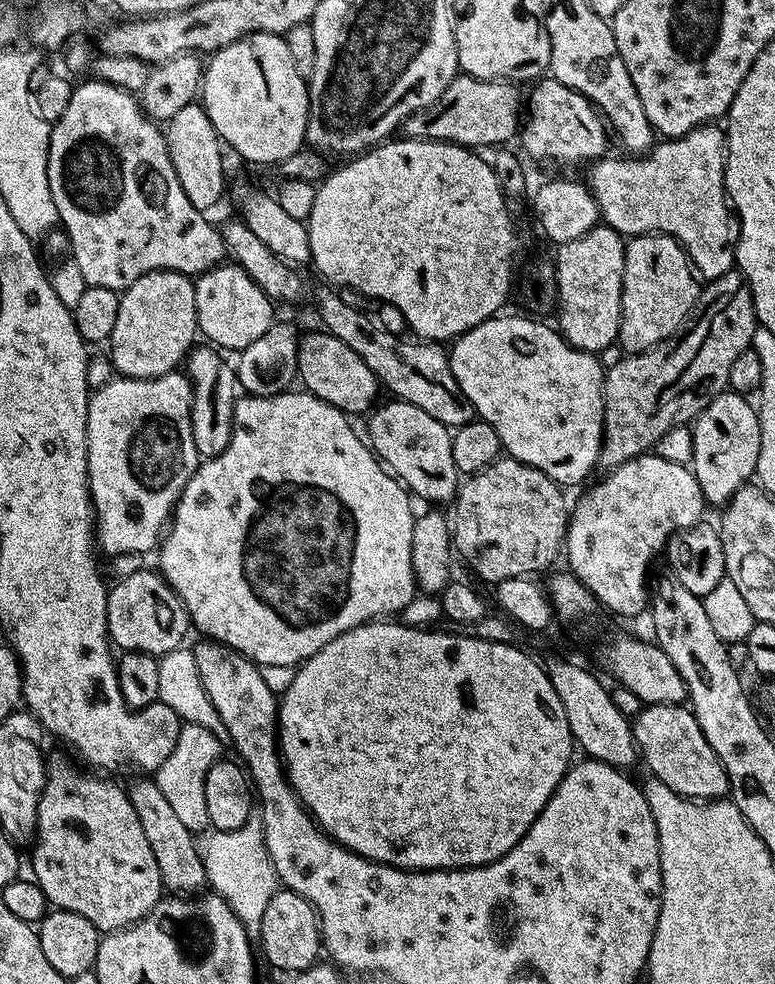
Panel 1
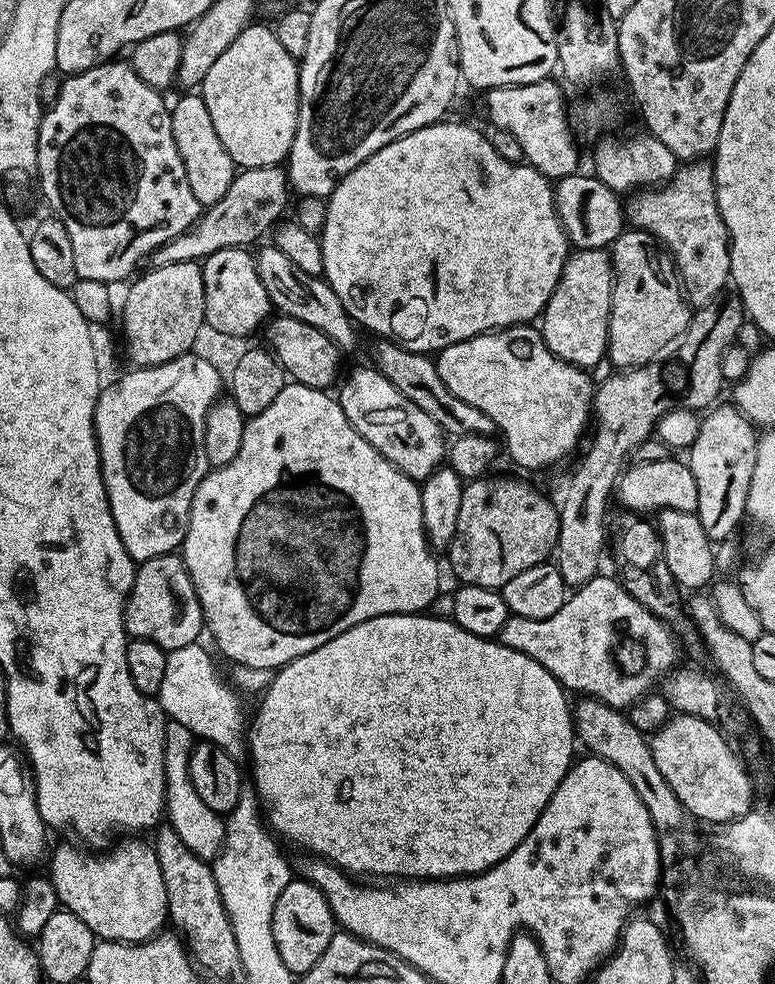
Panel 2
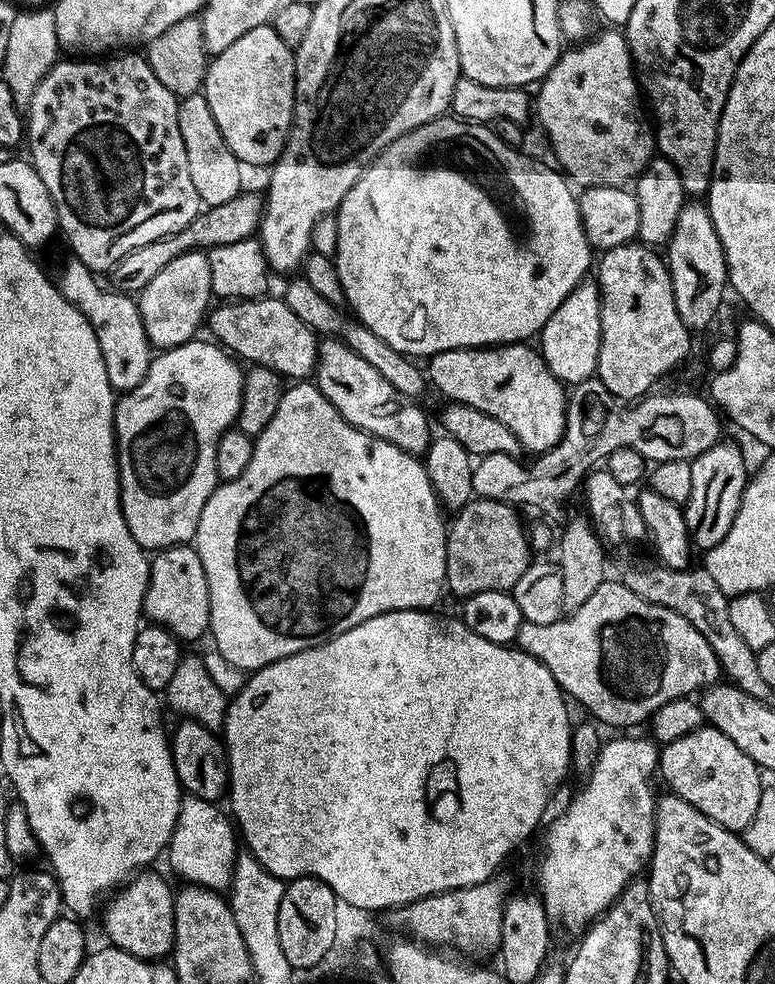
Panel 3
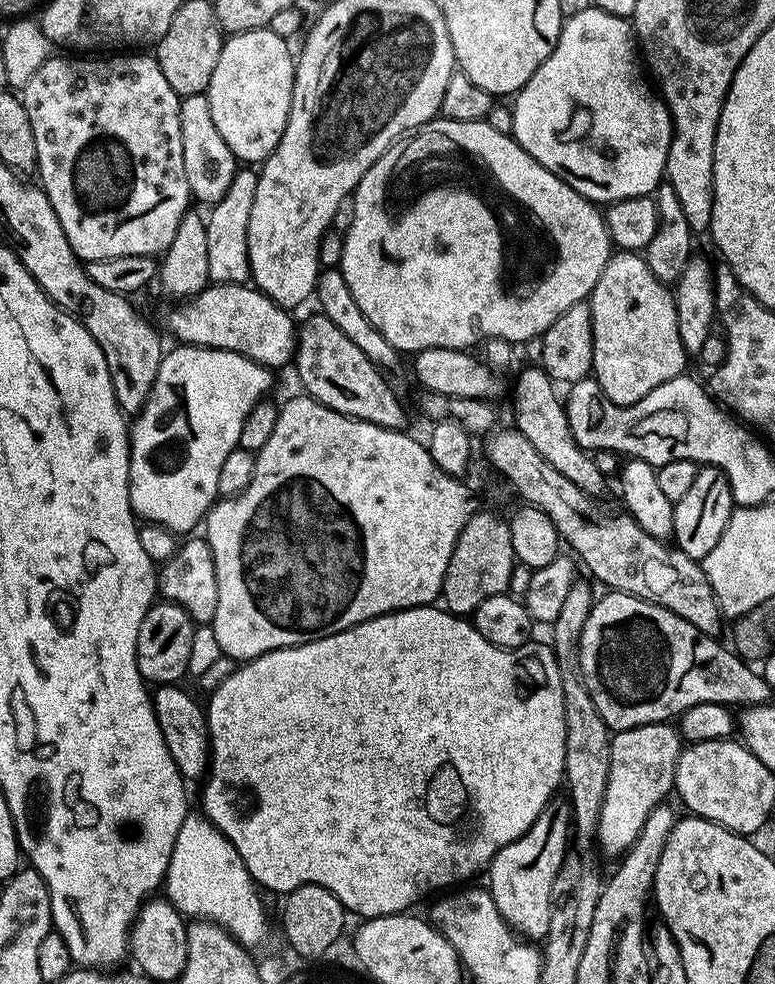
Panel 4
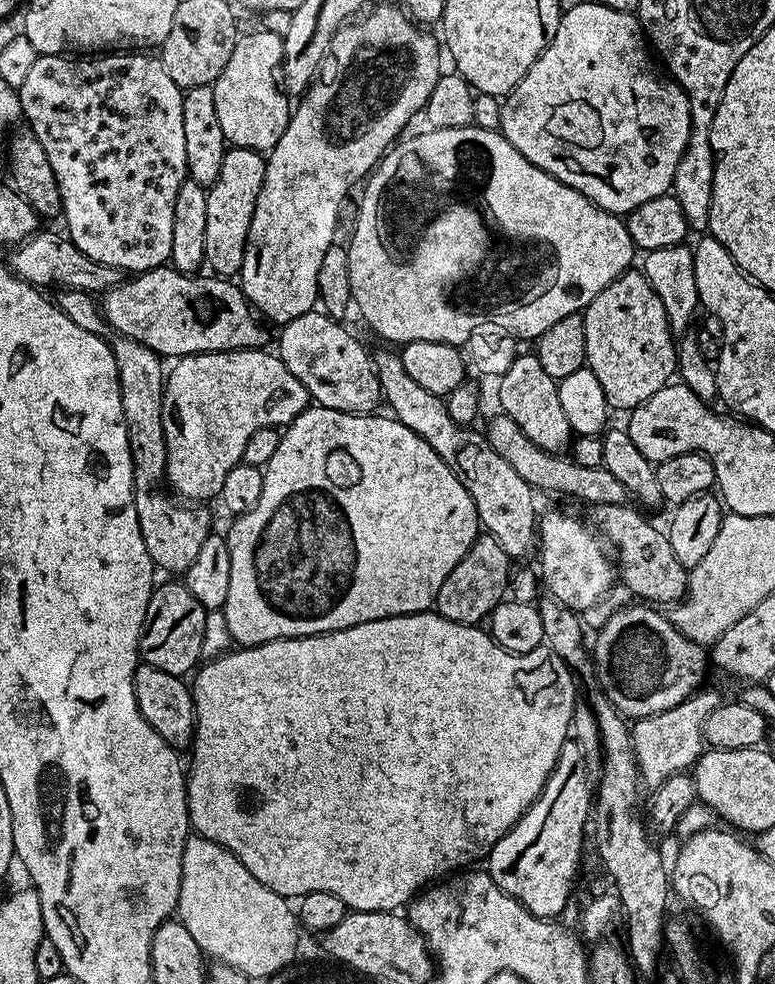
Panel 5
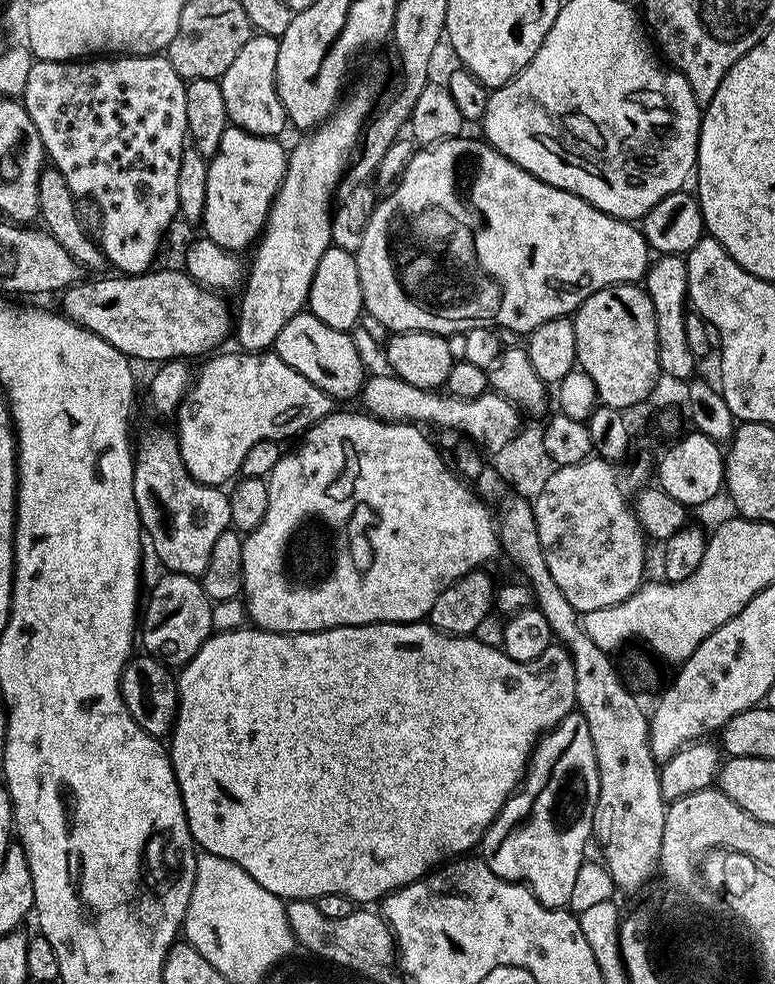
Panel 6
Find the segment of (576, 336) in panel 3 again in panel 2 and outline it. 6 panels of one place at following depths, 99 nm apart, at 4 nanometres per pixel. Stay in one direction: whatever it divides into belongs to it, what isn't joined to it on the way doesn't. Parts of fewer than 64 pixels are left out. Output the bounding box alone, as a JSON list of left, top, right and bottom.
[538,248,612,370]

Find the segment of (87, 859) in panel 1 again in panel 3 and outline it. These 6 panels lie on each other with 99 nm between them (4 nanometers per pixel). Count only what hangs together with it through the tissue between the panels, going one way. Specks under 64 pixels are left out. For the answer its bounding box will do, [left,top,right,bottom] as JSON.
[104,870,176,961]

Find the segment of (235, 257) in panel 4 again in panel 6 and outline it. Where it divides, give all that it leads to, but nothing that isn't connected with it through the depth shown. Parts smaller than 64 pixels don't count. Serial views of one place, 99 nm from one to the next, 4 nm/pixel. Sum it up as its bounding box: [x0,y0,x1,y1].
[202,126,288,253]

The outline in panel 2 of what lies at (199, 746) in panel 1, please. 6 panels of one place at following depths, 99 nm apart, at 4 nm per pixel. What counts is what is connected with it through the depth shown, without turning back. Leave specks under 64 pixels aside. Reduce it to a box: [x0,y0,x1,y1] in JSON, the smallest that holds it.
[164,723,225,861]

